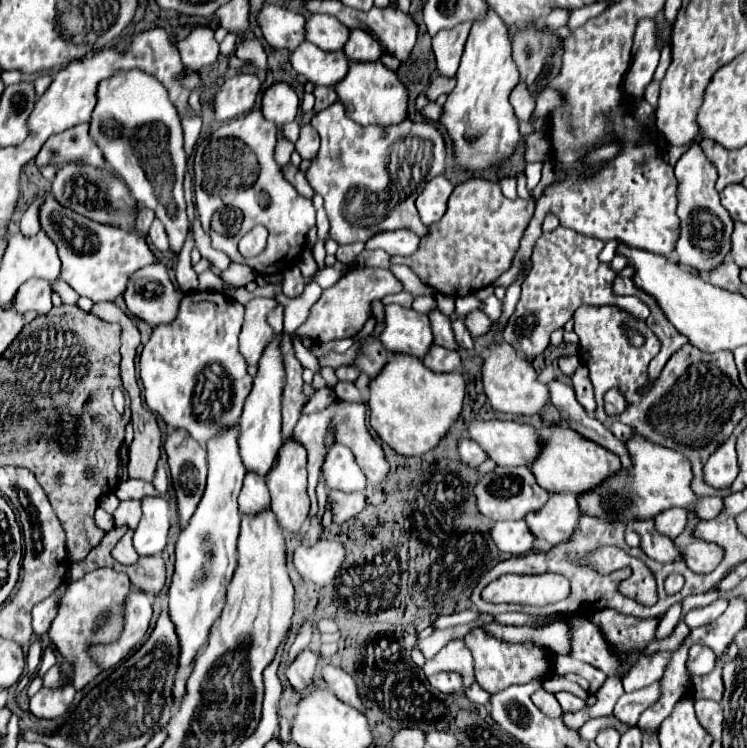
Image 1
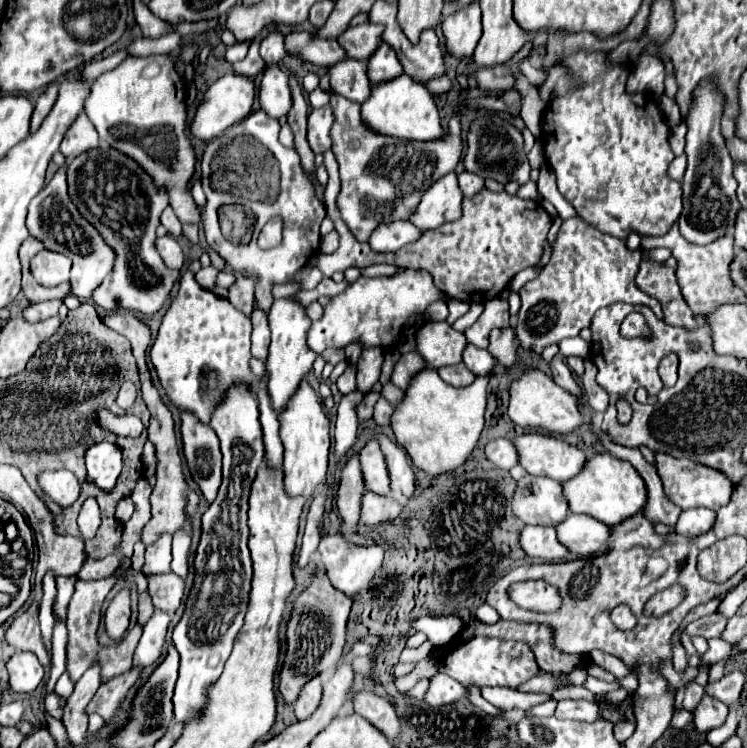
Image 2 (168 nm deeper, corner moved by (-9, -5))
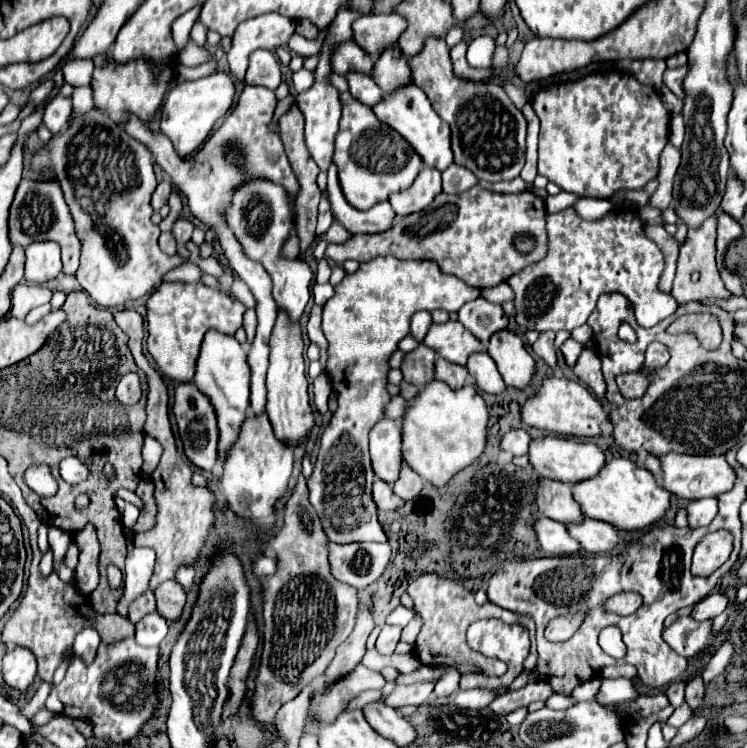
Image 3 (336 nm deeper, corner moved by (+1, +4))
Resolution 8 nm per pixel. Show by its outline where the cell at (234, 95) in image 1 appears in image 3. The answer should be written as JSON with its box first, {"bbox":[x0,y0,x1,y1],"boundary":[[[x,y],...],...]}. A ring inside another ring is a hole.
{"bbox":[160,71,236,157],"boundary":[[[216,71],[216,73],[196,79],[196,81],[176,83],[170,89],[168,99],[164,101],[164,105],[160,109],[160,127],[162,127],[162,133],[168,139],[172,139],[172,145],[180,157],[190,155],[194,149],[198,149],[206,141],[214,123],[220,117],[224,117],[226,111],[232,107],[234,93],[236,93],[236,89],[234,89],[232,77],[222,71]]]}

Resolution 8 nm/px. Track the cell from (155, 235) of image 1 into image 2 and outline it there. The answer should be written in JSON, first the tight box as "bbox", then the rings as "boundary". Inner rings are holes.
{"bbox":[162,206,182,236],"boundary":[[[166,206],[166,210],[162,212],[162,226],[172,234],[172,236],[178,236],[178,234],[182,234],[182,228],[180,228],[180,220],[176,218],[176,214],[174,214],[174,210],[172,210],[172,206]]]}

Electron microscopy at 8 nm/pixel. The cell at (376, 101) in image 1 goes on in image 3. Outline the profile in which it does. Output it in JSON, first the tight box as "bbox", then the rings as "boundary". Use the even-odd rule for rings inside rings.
{"bbox":[372,85,454,171],"boundary":[[[408,85],[408,87],[400,87],[400,91],[384,93],[382,103],[376,103],[372,111],[382,123],[388,123],[388,127],[398,131],[414,147],[414,151],[424,159],[424,165],[444,171],[454,161],[450,151],[450,127],[438,117],[424,91],[420,91],[416,85]]]}

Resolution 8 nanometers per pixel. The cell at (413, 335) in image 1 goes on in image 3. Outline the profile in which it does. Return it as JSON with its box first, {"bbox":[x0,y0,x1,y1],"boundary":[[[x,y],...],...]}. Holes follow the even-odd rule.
{"bbox":[422,321,486,365],"boundary":[[[448,321],[442,325],[432,323],[422,343],[432,347],[440,357],[458,365],[466,365],[470,353],[486,351],[486,347],[458,321]]]}

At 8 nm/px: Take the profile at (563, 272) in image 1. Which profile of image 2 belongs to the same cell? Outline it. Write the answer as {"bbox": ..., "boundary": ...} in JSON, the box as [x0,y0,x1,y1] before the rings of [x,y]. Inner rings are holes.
{"bbox":[514,218,664,354],"boundary":[[[582,218],[564,220],[554,242],[550,262],[538,278],[526,282],[520,288],[522,308],[518,314],[518,324],[514,328],[520,346],[540,354],[550,344],[578,336],[582,328],[590,326],[598,308],[614,302],[644,304],[656,314],[656,318],[662,320],[664,314],[660,302],[642,292],[634,282],[640,260],[642,248],[630,250],[624,238],[608,236],[598,228],[586,224]]]}

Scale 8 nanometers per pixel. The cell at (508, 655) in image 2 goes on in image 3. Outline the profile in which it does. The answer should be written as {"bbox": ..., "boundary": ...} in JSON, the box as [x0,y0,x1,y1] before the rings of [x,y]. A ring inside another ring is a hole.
{"bbox":[460,619,530,689],"boundary":[[[482,619],[476,621],[468,627],[468,647],[472,651],[478,651],[486,657],[496,657],[500,661],[504,661],[508,665],[508,671],[500,677],[486,677],[480,673],[464,673],[460,679],[460,687],[462,689],[470,689],[470,687],[500,687],[500,685],[510,685],[514,681],[514,677],[522,671],[524,659],[528,657],[528,649],[530,649],[530,639],[528,639],[528,631],[522,625],[506,625],[498,619]]]}

